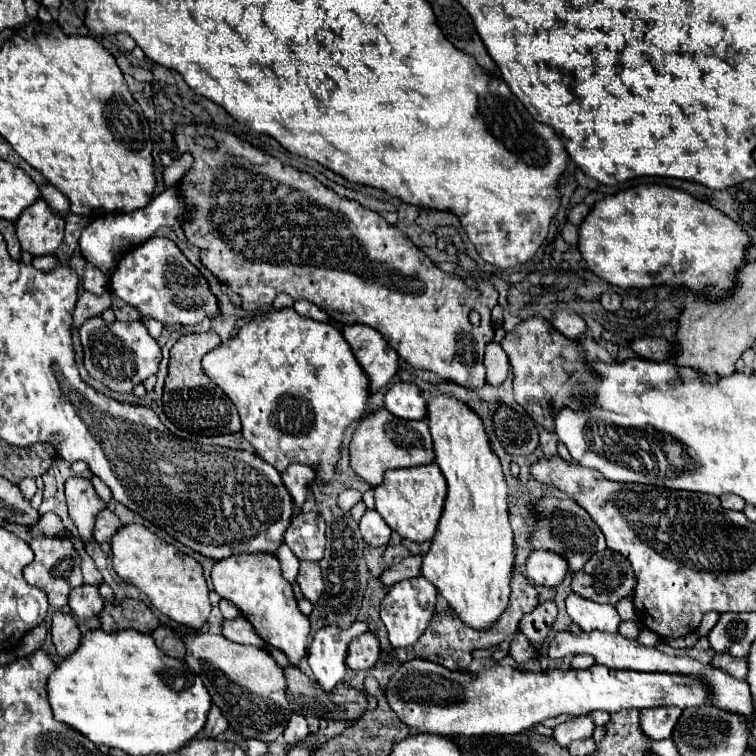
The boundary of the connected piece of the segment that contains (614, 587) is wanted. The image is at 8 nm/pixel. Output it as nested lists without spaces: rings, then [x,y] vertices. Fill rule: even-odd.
[[[614,550],[596,552],[572,578],[572,590],[576,594],[610,606],[616,606],[622,598],[632,598],[634,588],[636,576],[632,564]]]

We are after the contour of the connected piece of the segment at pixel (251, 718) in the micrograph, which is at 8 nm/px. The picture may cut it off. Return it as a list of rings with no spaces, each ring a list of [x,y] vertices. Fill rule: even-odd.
[[[210,632],[182,634],[182,642],[186,646],[184,662],[202,678],[212,702],[222,710],[236,732],[262,742],[274,742],[284,732],[284,724],[290,716],[286,680],[282,668],[266,650],[256,646],[240,646],[236,642],[228,642],[222,634]]]

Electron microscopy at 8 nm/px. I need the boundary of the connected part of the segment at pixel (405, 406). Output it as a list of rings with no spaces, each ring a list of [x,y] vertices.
[[[396,382],[386,392],[386,410],[404,420],[424,420],[426,400],[416,384]]]

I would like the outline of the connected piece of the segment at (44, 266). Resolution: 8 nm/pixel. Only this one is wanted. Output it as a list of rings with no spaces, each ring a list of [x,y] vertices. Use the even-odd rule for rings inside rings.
[[[40,256],[40,258],[32,260],[32,266],[40,272],[52,272],[58,268],[58,260],[54,256]]]

